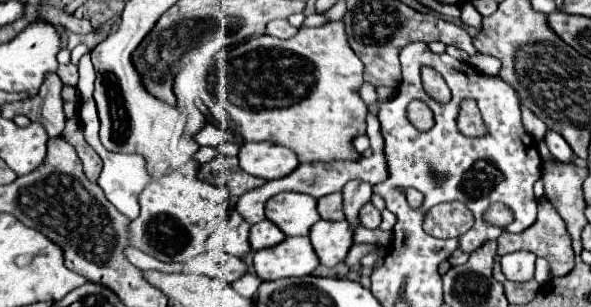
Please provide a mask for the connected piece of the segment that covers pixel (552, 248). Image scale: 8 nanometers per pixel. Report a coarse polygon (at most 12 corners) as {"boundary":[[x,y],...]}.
{"boundary":[[545,197],[531,227],[497,239],[499,255],[525,249],[551,279],[575,267],[571,237]]}

